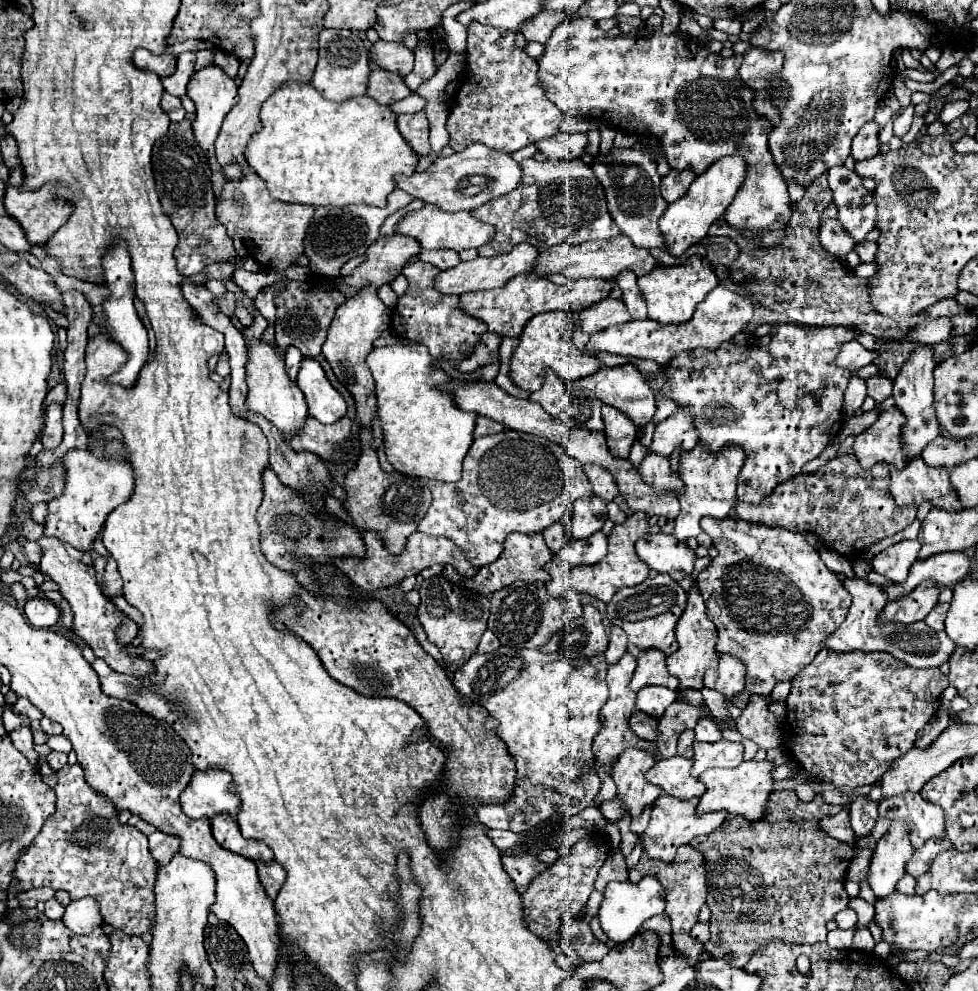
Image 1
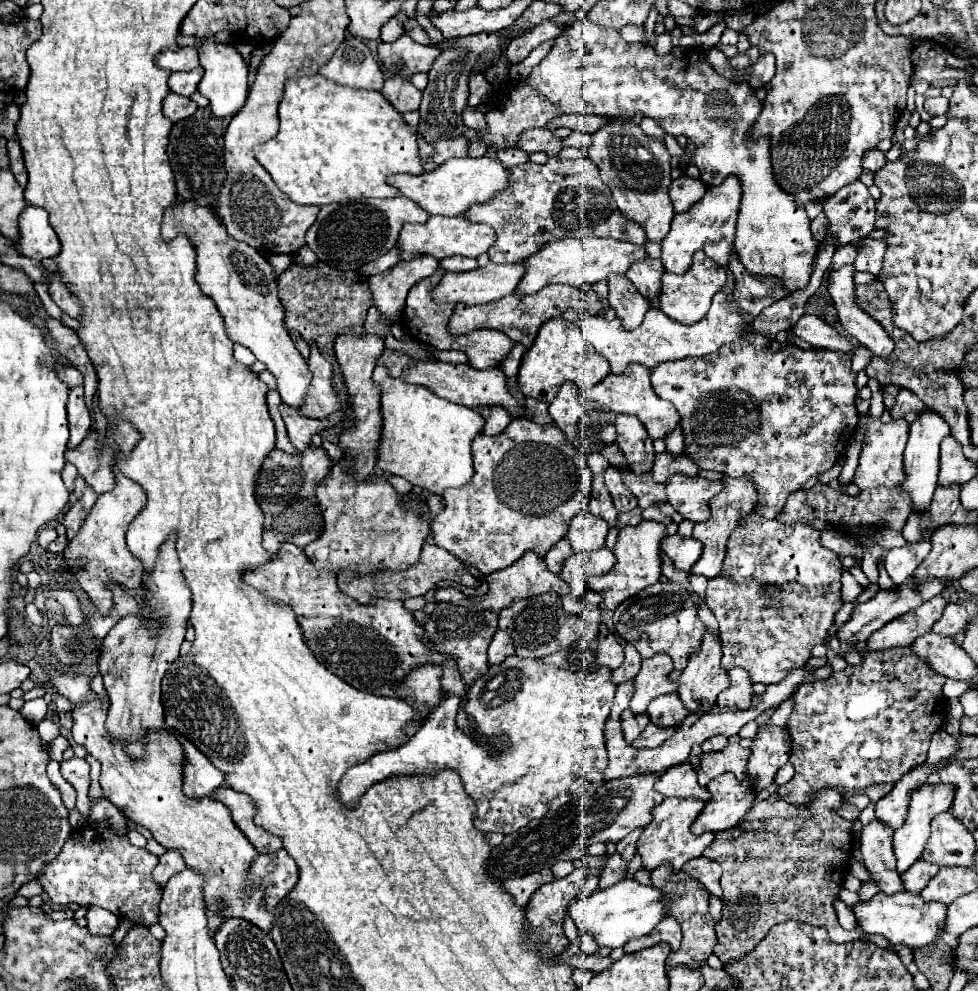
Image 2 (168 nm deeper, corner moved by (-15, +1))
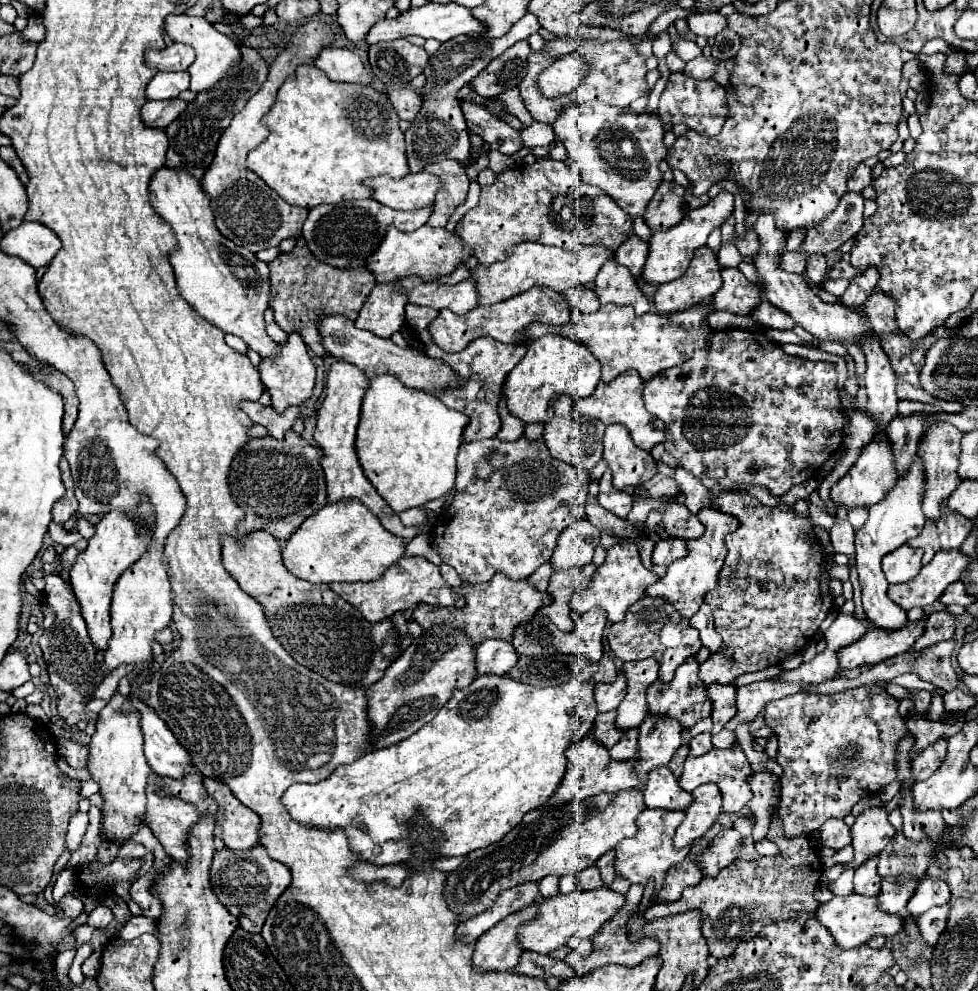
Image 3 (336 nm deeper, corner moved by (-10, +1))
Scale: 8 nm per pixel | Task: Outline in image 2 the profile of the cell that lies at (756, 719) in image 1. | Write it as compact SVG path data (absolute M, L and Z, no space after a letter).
M772 724L758 728L756 738L752 740L752 756L748 760L746 774L758 776L756 788L764 790L774 782L776 770L788 762L790 756L790 738L788 730Z

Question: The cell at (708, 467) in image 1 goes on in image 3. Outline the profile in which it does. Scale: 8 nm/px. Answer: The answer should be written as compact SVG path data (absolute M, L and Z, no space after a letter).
M707 506L699 512L699 520L705 526L705 534L697 540L689 540L687 542L687 556L683 558L683 562L673 562L667 566L667 572L663 578L659 578L655 584L651 584L645 594L651 598L663 598L665 602L669 602L681 618L691 618L699 606L703 604L703 596L705 592L713 590L717 586L717 574L725 562L727 556L727 548L725 548L725 536L731 534L733 530L737 530L737 518L729 516L729 514L721 514L719 510Z

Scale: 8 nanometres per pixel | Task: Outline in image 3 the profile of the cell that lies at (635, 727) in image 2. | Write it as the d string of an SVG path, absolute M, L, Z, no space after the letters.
M615 712L597 714L595 724L593 724L593 738L595 738L595 742L599 742L601 746L611 748L621 736L623 736L623 730L619 730L615 726Z

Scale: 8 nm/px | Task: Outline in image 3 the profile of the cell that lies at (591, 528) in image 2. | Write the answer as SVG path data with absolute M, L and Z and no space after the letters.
M579 520L559 536L549 564L553 570L569 570L575 566L585 566L591 562L597 544L599 530L595 530L591 522Z

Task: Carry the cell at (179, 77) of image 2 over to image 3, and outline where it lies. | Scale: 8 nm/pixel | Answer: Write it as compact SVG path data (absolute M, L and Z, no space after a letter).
M157 72L147 86L147 100L169 100L177 98L183 90L189 88L187 72Z

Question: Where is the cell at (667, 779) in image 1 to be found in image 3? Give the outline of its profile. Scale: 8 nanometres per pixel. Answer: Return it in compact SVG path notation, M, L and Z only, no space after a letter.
M667 766L655 768L649 774L647 788L643 790L645 808L663 808L663 810L685 810L691 804L693 796L681 790L677 778Z

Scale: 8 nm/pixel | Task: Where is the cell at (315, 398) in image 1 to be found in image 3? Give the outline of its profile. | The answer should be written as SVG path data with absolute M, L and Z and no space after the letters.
M289 334L285 344L277 344L279 354L275 358L261 358L259 362L259 374L261 374L261 384L271 396L271 406L277 412L283 412L287 406L299 406L307 398L311 398L313 386L315 386L315 366L307 354L307 346L301 340L299 334Z

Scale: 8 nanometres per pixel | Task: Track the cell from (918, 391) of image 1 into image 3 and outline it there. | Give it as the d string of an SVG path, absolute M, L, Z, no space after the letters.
M915 456L915 462L905 478L897 482L897 486L887 492L887 496L875 504L869 510L869 520L861 530L857 530L855 546L857 546L857 572L859 572L859 582L863 588L863 608L869 618L869 622L875 628L885 628L885 630L899 630L907 624L907 614L895 606L887 598L887 586L889 582L883 578L881 570L881 558L889 554L891 550L897 550L899 546L907 544L911 538L919 536L919 532L925 526L925 516L921 510L921 500L923 500L923 488L925 488L925 476L923 476L923 466L919 456Z

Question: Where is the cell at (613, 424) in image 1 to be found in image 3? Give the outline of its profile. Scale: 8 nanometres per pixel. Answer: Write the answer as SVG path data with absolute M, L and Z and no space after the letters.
M607 426L603 438L603 460L613 474L611 482L615 490L637 486L657 472L651 454L635 448L623 426Z

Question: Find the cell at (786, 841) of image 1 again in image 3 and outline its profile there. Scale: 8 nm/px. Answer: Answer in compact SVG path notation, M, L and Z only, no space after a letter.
M779 816L773 818L769 834L766 838L779 846L779 856L760 856L754 849L751 837L746 837L746 844L733 864L719 870L713 878L703 878L699 886L689 886L683 892L683 898L671 904L653 904L645 910L645 920L653 922L665 916L681 914L685 910L701 912L701 934L707 940L709 954L715 958L731 958L735 946L739 942L755 938L763 926L775 922L807 922L813 918L819 902L815 900L815 890L819 886L819 878L823 866L819 862L817 844L811 836L795 836L785 838L779 828Z

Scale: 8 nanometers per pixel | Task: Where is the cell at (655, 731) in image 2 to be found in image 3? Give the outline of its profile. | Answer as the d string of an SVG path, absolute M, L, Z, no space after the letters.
M631 728L619 738L619 742L609 750L611 760L631 760L637 754L637 728Z

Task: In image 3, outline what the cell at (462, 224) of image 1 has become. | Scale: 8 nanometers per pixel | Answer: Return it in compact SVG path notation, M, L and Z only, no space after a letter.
M391 226L375 254L367 258L365 268L371 270L371 274L375 274L377 282L395 282L405 276L419 276L431 282L451 274L451 270L455 270L467 256L471 256L471 248L465 246L457 234L451 234L445 228L421 226L415 232L399 232Z

